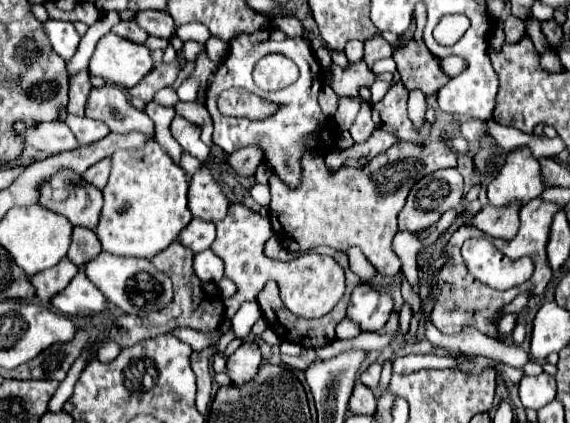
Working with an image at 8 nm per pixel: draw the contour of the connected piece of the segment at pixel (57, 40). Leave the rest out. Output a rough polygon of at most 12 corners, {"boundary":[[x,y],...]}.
{"boundary":[[43,22],[53,50],[65,62],[81,36],[71,22]]}

